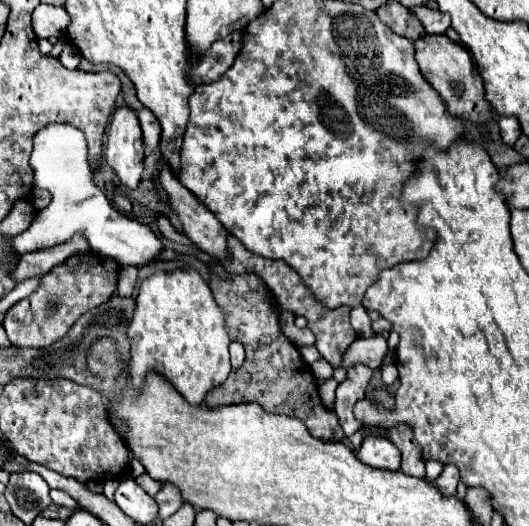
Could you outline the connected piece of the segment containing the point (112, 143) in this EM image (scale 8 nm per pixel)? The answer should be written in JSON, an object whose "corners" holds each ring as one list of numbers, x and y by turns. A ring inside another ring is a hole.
{"corners":[[122,107,112,115,104,143,104,157,120,177,122,185,128,189,138,189,142,181,144,151,140,123,132,109]]}

